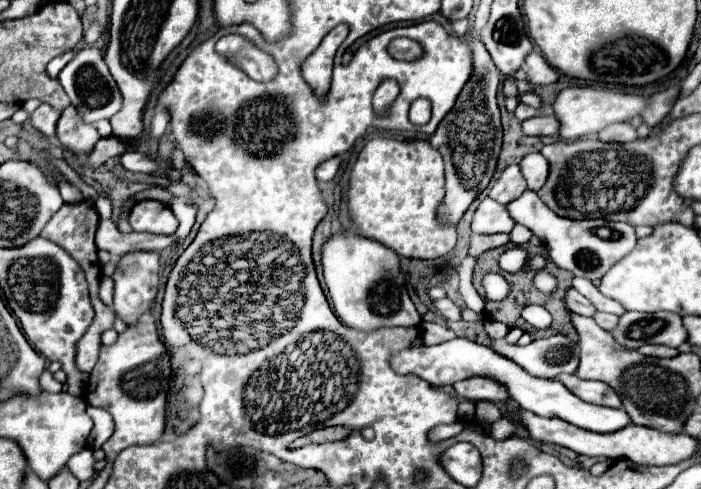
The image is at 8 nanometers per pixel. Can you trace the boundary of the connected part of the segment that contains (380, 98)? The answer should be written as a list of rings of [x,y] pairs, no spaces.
[[[390,78],[382,80],[380,86],[378,86],[376,92],[374,92],[374,100],[376,100],[374,110],[376,110],[378,114],[384,114],[384,112],[388,110],[388,106],[394,102],[394,98],[398,96],[398,92],[400,92],[400,88],[398,88],[396,80],[390,80]]]

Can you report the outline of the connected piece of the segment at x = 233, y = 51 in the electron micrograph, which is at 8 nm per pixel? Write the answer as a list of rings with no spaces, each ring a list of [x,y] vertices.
[[[240,34],[222,36],[216,44],[216,50],[234,60],[234,64],[238,64],[252,80],[268,82],[278,74],[274,58],[256,48],[248,38]]]

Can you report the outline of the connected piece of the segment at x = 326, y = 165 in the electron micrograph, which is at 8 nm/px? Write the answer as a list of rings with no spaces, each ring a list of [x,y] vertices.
[[[334,156],[334,158],[326,160],[326,162],[322,162],[322,164],[318,166],[318,176],[322,176],[324,180],[332,180],[332,178],[336,176],[338,168],[340,168],[340,162],[342,162],[340,156]]]

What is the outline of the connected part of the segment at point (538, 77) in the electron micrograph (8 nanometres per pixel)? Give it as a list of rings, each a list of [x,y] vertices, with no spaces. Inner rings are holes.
[[[530,52],[526,56],[526,60],[524,60],[524,72],[526,72],[526,80],[530,84],[534,84],[534,86],[552,84],[552,82],[558,80],[558,72],[538,52]]]

